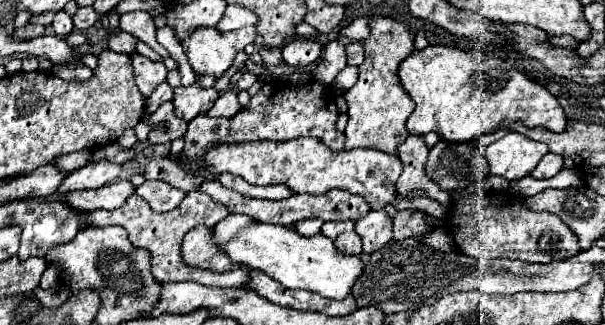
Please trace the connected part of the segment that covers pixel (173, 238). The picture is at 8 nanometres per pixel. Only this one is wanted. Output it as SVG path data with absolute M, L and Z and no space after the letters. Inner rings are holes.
M191 190L185 194L183 202L179 208L171 210L171 212L165 212L165 214L157 214L149 208L149 204L145 200L141 200L137 194L129 196L129 200L125 200L125 204L117 210L95 210L95 212L89 212L89 224L91 226L107 226L107 224L117 224L117 226L123 226L129 234L129 240L139 246L139 248L145 248L151 252L152 265L151 271L156 280L161 282L185 282L185 280L191 280L191 282L199 282L199 284L205 284L205 286L231 286L231 288L241 288L243 284L249 282L249 276L247 276L247 270L245 268L237 268L233 272L227 272L227 274L217 274L217 272L209 272L209 270L203 270L203 268L189 268L183 260L181 260L181 240L183 236L199 226L199 224L205 224L205 226L213 226L217 224L219 220L223 220L225 216L229 216L229 210L223 208L223 204L217 204L211 196L205 196L205 192L201 190Z

